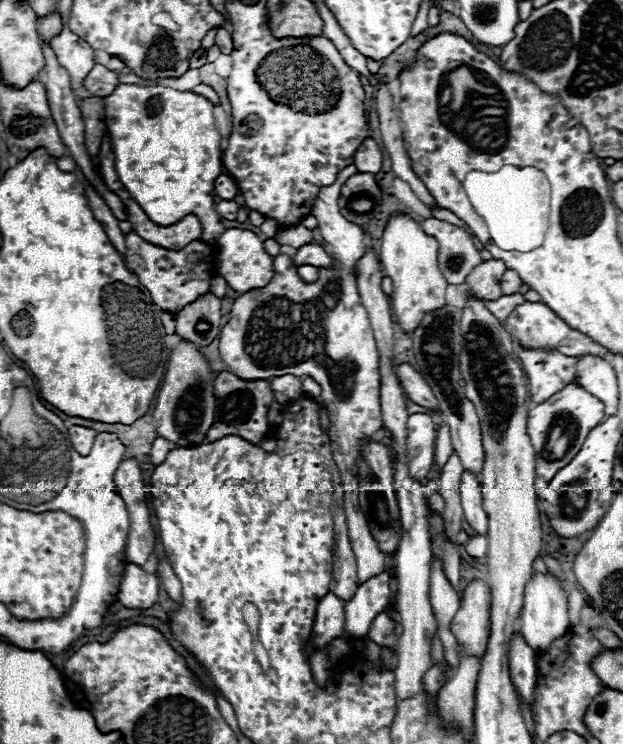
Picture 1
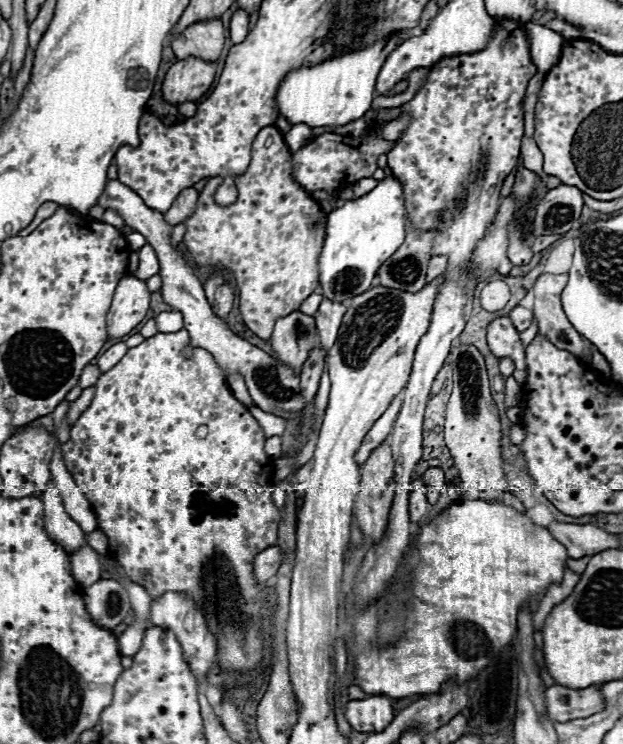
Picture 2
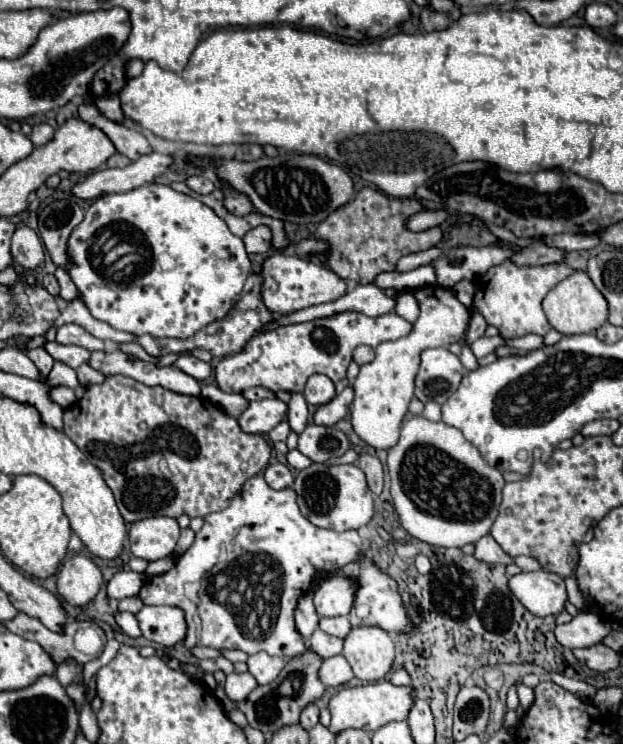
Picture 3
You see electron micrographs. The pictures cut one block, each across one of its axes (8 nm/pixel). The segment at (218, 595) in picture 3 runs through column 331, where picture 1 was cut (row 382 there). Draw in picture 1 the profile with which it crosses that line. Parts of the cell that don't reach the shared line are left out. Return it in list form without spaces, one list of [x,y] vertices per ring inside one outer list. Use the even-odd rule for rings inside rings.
[[[520,344],[516,346],[516,356],[528,374],[534,404],[546,402],[552,394],[574,382],[578,356],[568,358],[558,350],[528,350]]]

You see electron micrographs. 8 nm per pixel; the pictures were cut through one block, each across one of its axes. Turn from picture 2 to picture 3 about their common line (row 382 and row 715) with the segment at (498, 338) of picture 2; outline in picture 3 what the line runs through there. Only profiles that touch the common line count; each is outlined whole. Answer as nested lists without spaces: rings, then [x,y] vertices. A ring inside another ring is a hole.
[[[520,686],[520,688],[518,688],[518,698],[520,698],[520,708],[518,708],[516,712],[518,712],[518,716],[522,718],[524,712],[526,712],[526,708],[530,708],[530,704],[532,704],[532,700],[534,700],[534,692],[532,692],[530,688]]]

